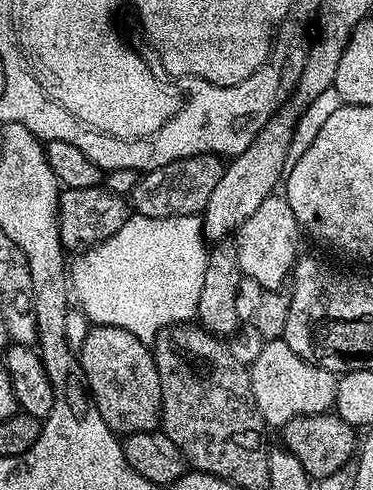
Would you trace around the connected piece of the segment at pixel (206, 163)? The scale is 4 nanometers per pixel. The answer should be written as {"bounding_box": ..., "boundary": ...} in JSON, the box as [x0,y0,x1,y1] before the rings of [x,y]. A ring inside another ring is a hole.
{"bounding_box":[128,155,223,218],"boundary":[[[194,155],[145,172],[128,196],[131,209],[142,217],[166,218],[201,215],[208,199],[223,177],[223,159],[212,155]]]}

